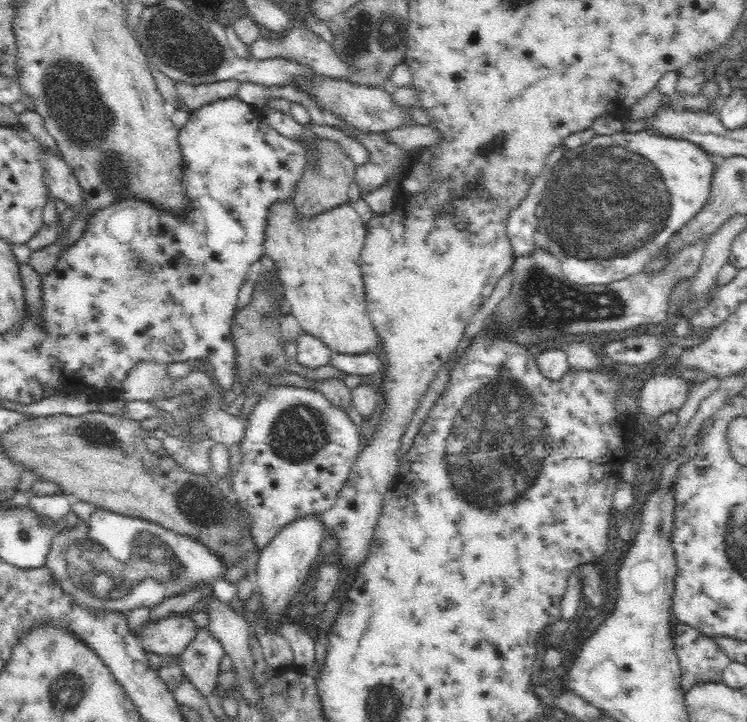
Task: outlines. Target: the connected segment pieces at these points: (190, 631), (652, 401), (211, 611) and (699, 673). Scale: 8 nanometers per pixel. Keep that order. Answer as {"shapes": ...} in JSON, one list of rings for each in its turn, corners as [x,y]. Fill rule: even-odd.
{"shapes":[[[[185,613],[181,616],[169,615],[159,620],[148,621],[146,626],[142,625],[134,631],[134,633],[136,637],[138,637],[138,641],[140,641],[142,649],[144,649],[146,653],[152,653],[158,656],[182,656],[186,647],[194,638],[196,631],[197,629],[195,628],[194,623],[190,621],[190,617]]],[[[665,367],[660,368],[660,372],[644,382],[639,397],[639,414],[651,416],[655,421],[664,412],[678,410],[686,402],[690,390],[690,381],[665,373]]],[[[215,595],[210,596],[206,611],[205,629],[220,643],[225,654],[231,657],[233,666],[239,672],[237,688],[249,698],[257,698],[256,686],[248,681],[255,665],[255,658],[249,645],[249,630],[244,615],[230,602],[222,602]]],[[[682,623],[673,626],[674,652],[681,670],[681,690],[688,694],[700,683],[723,680],[724,669],[731,661],[725,652],[714,646],[708,635]]]]}

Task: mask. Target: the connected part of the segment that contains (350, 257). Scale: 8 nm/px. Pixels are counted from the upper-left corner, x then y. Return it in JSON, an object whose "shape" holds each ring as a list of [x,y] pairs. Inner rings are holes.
{"shape":[[[295,195],[278,196],[268,204],[264,216],[263,256],[274,262],[274,275],[282,286],[289,311],[302,329],[318,337],[332,352],[359,354],[371,353],[379,338],[365,310],[363,278],[360,274],[358,252],[364,242],[365,224],[358,212],[349,204],[339,204],[322,212],[304,213],[295,203]]]}

